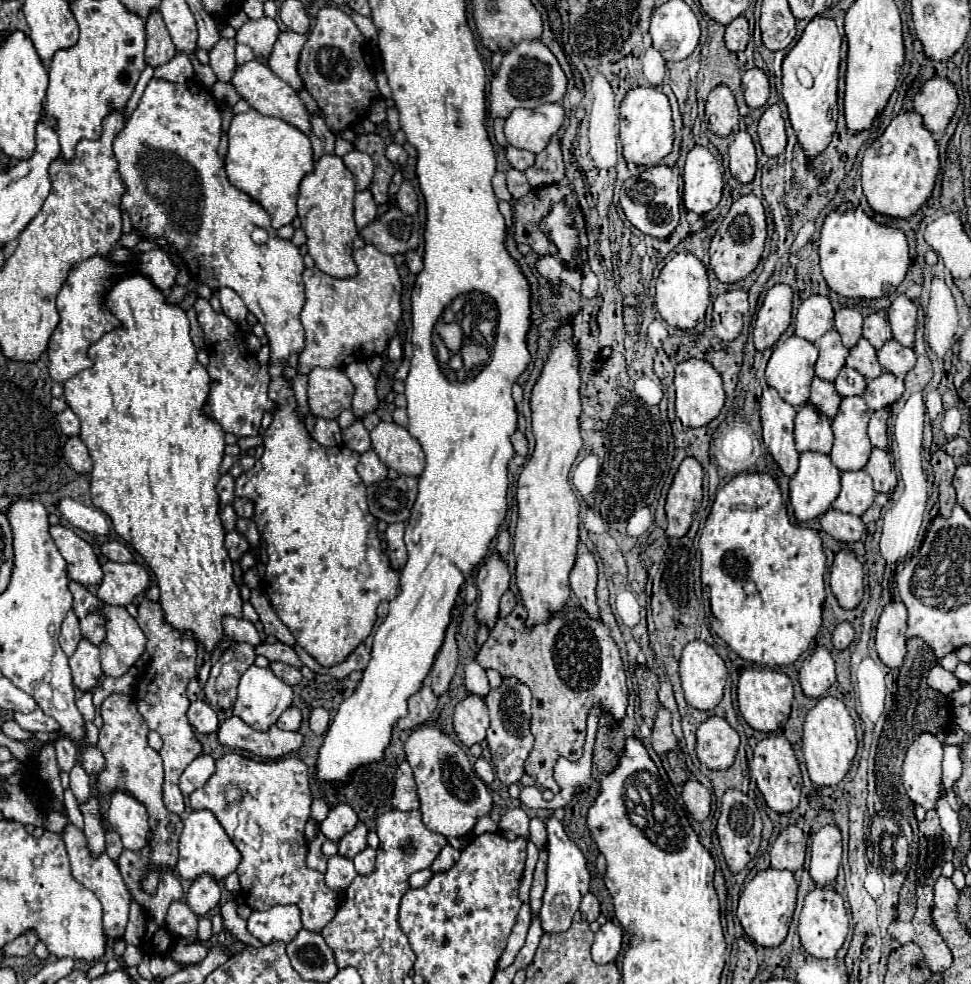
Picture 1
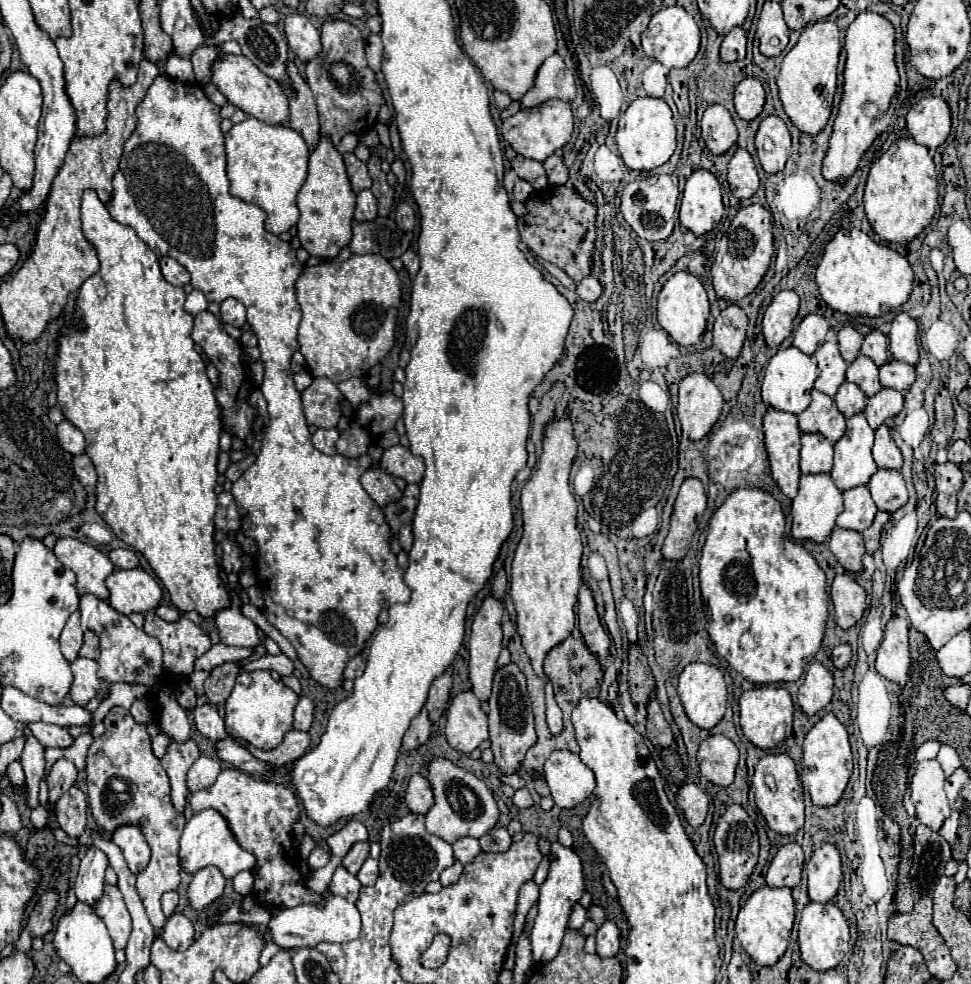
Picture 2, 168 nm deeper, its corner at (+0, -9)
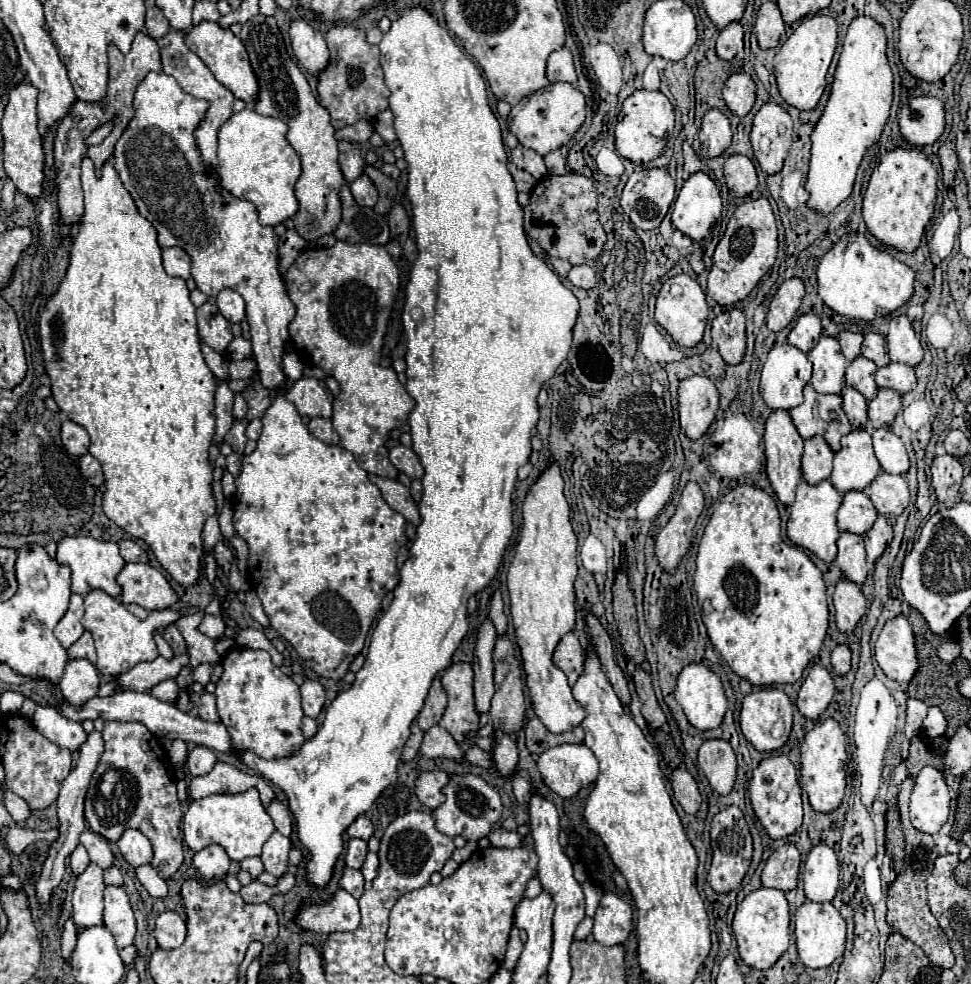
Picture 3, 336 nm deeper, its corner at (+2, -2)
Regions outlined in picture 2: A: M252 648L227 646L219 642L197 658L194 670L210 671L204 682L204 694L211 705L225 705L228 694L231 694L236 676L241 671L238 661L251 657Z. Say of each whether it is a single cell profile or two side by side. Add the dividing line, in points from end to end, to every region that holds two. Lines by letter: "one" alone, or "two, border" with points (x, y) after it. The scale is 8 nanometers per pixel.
A: two, border (237, 663), (227, 661), (209, 670)

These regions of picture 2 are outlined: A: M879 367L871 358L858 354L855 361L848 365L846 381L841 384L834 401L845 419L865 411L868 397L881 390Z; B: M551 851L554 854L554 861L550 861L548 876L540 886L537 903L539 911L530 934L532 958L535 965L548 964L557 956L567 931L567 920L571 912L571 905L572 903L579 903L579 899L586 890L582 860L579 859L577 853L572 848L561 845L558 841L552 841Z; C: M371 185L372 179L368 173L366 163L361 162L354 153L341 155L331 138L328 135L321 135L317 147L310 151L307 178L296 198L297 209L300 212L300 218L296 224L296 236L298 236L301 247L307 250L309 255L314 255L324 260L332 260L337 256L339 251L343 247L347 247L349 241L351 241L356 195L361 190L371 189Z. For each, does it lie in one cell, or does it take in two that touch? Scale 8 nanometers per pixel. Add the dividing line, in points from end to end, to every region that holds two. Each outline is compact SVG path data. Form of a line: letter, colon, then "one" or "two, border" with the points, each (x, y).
A: two, border (846, 381), (854, 383), (868, 396)
B: one
C: two, border (342, 155), (350, 187), (355, 195)

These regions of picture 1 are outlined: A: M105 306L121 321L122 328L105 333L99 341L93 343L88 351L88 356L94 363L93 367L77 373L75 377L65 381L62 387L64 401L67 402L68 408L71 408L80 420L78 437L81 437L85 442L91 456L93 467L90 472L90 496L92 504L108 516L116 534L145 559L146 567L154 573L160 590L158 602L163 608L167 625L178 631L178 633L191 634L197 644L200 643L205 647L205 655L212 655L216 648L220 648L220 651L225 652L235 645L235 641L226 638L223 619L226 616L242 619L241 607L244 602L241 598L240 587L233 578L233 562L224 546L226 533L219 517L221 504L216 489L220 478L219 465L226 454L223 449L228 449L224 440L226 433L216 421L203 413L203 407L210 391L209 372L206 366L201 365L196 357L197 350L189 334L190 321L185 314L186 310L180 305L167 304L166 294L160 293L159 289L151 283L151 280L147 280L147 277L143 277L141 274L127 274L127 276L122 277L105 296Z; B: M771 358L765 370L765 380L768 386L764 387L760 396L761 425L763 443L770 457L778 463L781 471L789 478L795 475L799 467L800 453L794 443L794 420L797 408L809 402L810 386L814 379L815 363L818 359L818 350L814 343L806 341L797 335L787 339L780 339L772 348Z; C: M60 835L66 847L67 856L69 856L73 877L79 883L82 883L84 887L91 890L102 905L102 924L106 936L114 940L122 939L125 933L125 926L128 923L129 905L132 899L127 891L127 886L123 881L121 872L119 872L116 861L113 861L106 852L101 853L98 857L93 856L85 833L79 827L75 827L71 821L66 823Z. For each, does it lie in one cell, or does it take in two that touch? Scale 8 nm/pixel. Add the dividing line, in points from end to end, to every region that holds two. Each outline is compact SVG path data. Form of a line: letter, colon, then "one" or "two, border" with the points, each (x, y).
A: one
B: two, border (768, 386), (772, 386), (783, 399), (796, 408)
C: one

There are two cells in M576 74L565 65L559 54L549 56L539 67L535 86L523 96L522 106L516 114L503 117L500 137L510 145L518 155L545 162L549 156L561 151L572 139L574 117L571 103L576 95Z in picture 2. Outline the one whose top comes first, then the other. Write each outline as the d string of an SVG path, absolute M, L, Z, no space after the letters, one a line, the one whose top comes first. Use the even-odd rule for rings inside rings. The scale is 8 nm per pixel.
M559 54L549 56L539 67L535 86L523 96L521 108L539 106L552 99L572 102L576 98L575 77Z
M552 99L539 106L521 109L516 114L503 117L499 130L500 137L503 137L518 155L545 162L572 139L574 117L571 107L571 103L566 100Z

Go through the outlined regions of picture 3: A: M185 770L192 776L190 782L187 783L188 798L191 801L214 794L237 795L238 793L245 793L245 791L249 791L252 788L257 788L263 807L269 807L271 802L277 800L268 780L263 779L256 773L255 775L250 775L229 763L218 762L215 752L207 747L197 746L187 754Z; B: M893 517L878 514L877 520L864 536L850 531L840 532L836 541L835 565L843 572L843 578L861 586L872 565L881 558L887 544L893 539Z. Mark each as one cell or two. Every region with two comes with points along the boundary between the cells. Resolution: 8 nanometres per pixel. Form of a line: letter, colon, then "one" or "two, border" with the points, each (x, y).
A: two, border (217, 761), (209, 772), (192, 777)
B: two, border (864, 536), (865, 557), (871, 565)

